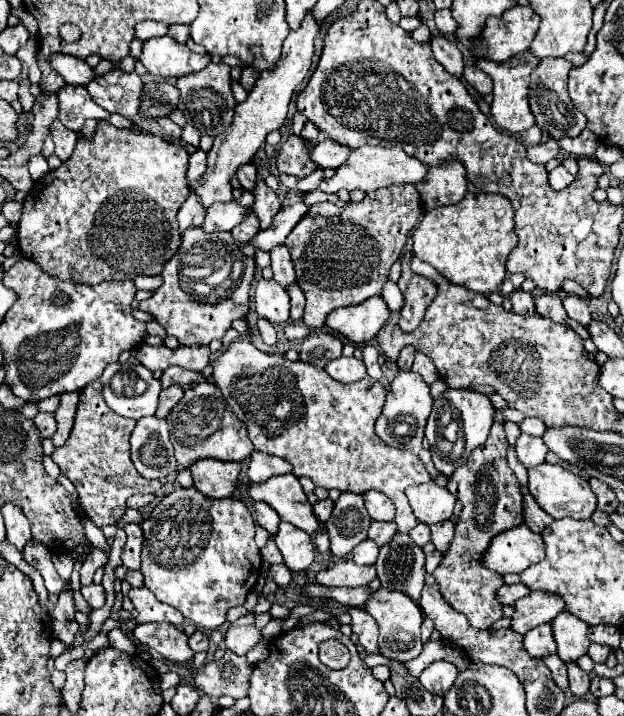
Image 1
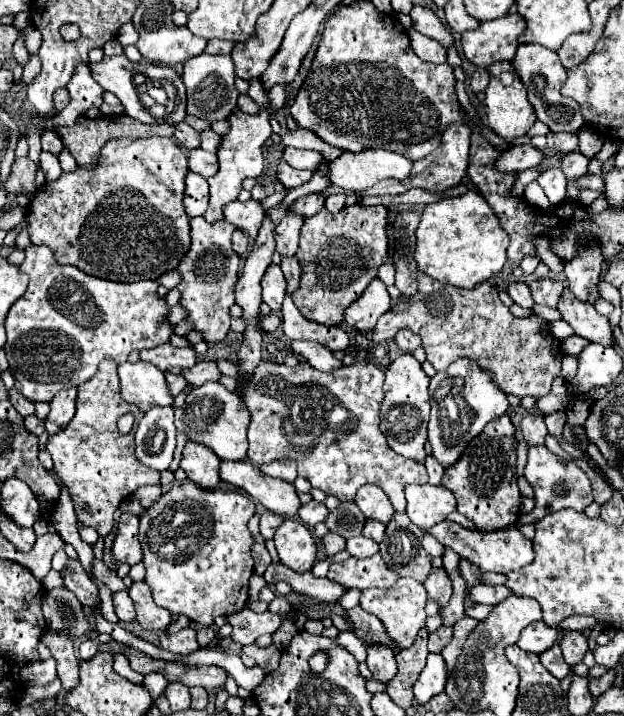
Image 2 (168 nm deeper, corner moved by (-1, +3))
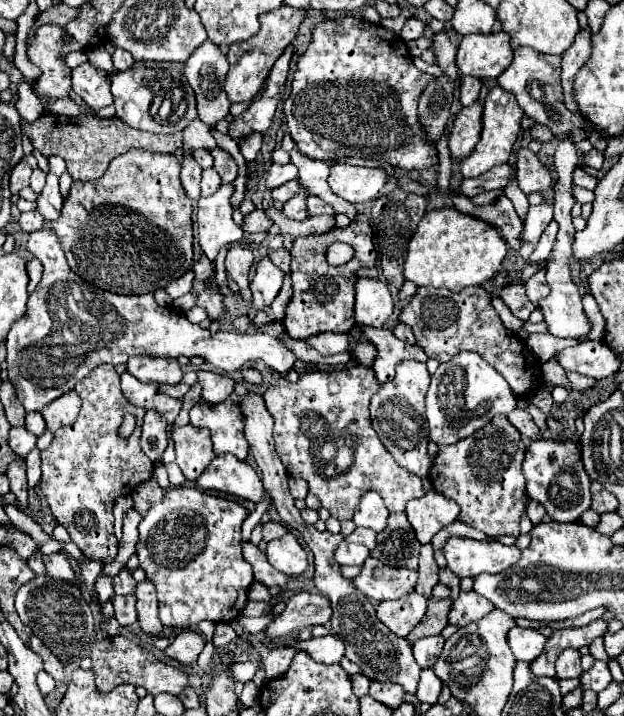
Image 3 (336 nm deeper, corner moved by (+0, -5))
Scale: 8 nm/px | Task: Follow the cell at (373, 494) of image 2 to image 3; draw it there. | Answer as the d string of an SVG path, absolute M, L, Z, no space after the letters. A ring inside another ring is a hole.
M374 491L364 493L362 501L356 507L352 521L358 527L368 527L368 529L380 533L380 529L384 529L384 525L386 525L386 519L388 519L388 509L384 507L382 497Z

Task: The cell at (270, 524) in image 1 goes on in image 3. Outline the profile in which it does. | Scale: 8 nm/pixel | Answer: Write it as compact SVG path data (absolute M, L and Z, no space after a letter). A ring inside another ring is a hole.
M268 521L264 523L264 541L272 541L272 539L278 539L282 535L288 533L288 527L282 525L282 523L276 523L276 521Z

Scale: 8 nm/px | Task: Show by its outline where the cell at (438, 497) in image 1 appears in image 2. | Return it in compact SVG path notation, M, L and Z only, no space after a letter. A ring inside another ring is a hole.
M407 485L407 517L421 529L445 521L455 511L455 497L441 485Z

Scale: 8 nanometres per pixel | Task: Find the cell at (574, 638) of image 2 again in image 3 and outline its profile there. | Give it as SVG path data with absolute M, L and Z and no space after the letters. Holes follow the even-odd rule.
M566 649L556 659L556 679L570 679L580 677L580 653L574 649Z

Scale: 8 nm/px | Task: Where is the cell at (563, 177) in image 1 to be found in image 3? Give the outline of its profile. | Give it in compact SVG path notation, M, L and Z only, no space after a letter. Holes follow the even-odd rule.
M546 201L544 205L538 205L538 207L530 205L530 209L528 209L528 213L526 213L524 221L522 221L524 223L524 231L520 235L520 243L522 245L518 249L518 253L520 253L520 257L524 261L528 261L528 257L536 249L536 243L538 243L542 231L546 229L546 225L550 221L552 221L552 203L550 201Z

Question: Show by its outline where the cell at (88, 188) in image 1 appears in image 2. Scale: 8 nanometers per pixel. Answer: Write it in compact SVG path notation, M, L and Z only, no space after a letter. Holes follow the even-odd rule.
M171 137L109 139L101 149L95 169L77 167L37 189L25 217L29 239L33 245L47 245L59 265L73 265L87 275L121 283L157 279L175 269L191 245L189 217L183 209L187 171L185 149Z

